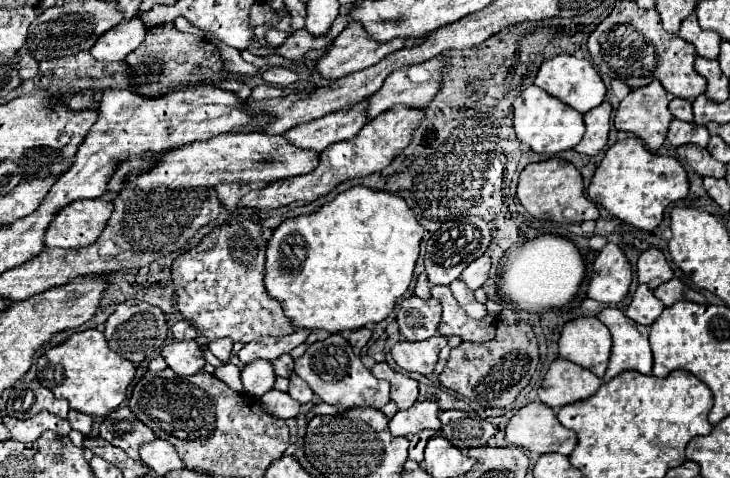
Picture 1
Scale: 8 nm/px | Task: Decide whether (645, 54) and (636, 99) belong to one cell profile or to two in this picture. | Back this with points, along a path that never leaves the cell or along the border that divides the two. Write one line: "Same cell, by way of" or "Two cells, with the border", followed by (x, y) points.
Two cells, with the border (632, 89), (649, 85), (654, 79), (658, 79), (672, 97)

